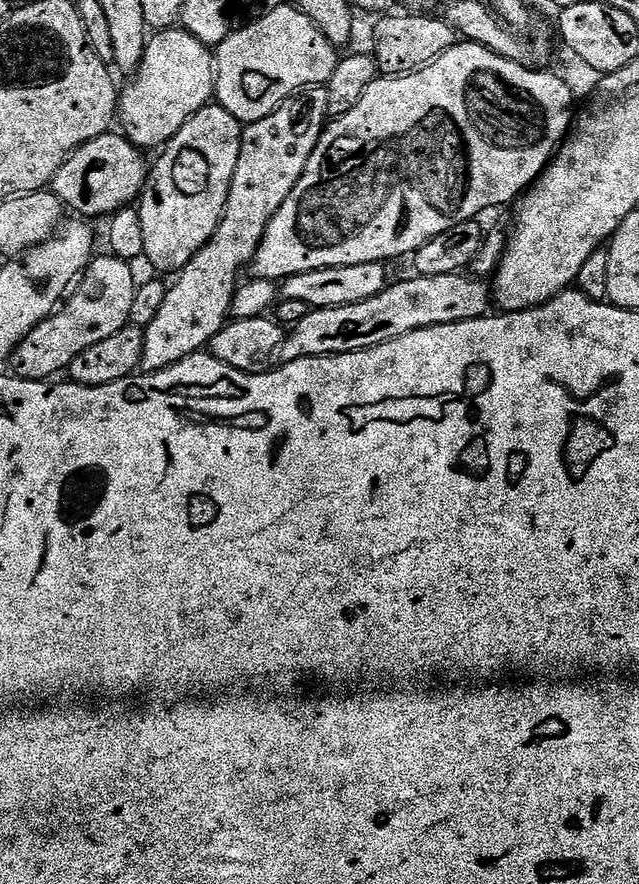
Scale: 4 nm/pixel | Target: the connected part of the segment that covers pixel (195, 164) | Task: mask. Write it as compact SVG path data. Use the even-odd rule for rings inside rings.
M207 104L194 118L174 134L171 142L159 153L160 156L150 168L150 175L144 184L144 190L138 197L138 211L142 218L143 259L149 260L160 272L178 274L189 262L214 238L214 230L224 217L234 170L238 170L238 154L242 150L244 128L240 120L230 114L221 104Z

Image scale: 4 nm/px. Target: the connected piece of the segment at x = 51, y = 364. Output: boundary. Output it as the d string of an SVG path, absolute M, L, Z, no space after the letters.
M97 255L79 277L75 285L76 293L63 301L64 309L61 312L53 311L41 324L34 326L12 351L11 371L24 380L51 381L59 377L56 375L59 372L61 375L70 366L70 362L82 354L82 350L118 334L118 330L130 323L130 305L134 302L138 283L132 268L129 261L117 256Z

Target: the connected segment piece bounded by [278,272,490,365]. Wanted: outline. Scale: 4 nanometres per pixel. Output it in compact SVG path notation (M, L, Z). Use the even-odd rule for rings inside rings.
M464 272L454 274L438 274L437 276L413 275L412 280L400 280L389 283L374 298L366 298L362 302L354 302L350 306L330 306L314 308L297 324L291 325L290 331L280 344L278 360L281 365L301 360L307 356L337 356L343 352L361 352L367 348L378 346L382 342L390 342L402 334L410 334L414 330L422 330L435 324L453 324L463 320L473 320L479 316L489 315L490 288L483 279Z

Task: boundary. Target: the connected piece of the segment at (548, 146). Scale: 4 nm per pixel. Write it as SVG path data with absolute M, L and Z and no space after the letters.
M458 42L453 48L442 53L434 63L419 68L417 72L376 79L364 91L362 98L358 98L358 106L354 106L350 114L335 117L325 127L318 146L314 146L314 154L310 154L310 162L306 162L302 178L298 178L294 190L290 190L290 198L286 198L286 202L282 202L274 218L270 218L262 242L250 265L251 275L280 282L289 276L310 270L358 266L362 262L389 262L388 260L396 260L399 256L411 257L426 242L430 242L430 238L442 234L442 230L450 230L450 226L475 220L481 215L479 212L484 212L487 208L508 204L512 199L515 201L536 183L541 172L552 163L553 156L569 133L574 120L571 86L562 77L544 71L548 70L527 68L518 62L510 62L477 44Z

